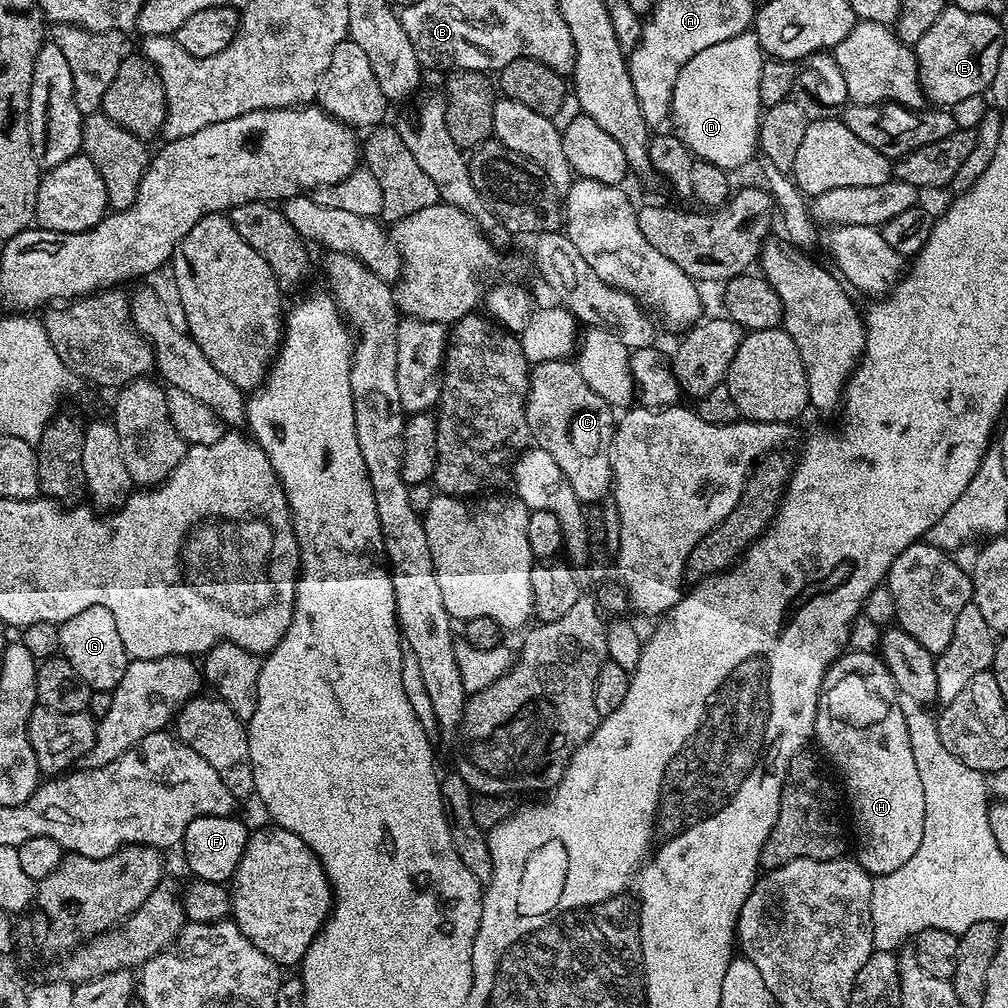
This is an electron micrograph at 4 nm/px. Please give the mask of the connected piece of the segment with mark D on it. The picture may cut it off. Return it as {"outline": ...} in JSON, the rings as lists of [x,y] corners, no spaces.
{"outline":[[[749,30],[734,38],[726,38],[726,42],[706,46],[706,50],[698,50],[698,54],[694,54],[694,58],[690,58],[686,66],[682,66],[674,82],[670,120],[671,123],[676,123],[675,135],[692,151],[695,159],[705,160],[725,170],[733,170],[732,168],[742,167],[752,155],[757,155],[762,115],[758,78],[762,78],[765,59],[765,50],[758,42],[755,31]]]}

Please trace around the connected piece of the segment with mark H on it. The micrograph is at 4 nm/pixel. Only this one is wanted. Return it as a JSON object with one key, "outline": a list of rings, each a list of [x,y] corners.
{"outline":[[[845,651],[844,655],[839,656],[824,671],[824,681],[821,684],[818,708],[816,710],[814,740],[815,743],[820,743],[821,750],[832,759],[833,766],[840,771],[840,776],[844,779],[844,792],[848,795],[848,804],[852,807],[852,820],[856,823],[856,853],[854,853],[854,859],[873,878],[890,874],[894,870],[898,870],[898,866],[902,866],[905,862],[910,862],[910,857],[914,855],[914,850],[918,850],[918,842],[922,842],[922,830],[926,822],[926,798],[922,794],[922,778],[918,778],[918,766],[914,766],[914,750],[910,750],[910,734],[906,734],[906,722],[909,717],[900,709],[900,703],[902,703],[902,700],[896,691],[896,684],[892,680],[890,670],[880,659],[879,655],[874,652]]]}

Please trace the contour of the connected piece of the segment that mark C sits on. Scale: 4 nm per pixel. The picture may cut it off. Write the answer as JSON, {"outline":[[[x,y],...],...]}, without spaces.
{"outline":[[[571,359],[558,361],[542,361],[531,369],[528,377],[528,401],[524,407],[528,419],[528,431],[531,439],[562,469],[562,474],[574,486],[574,494],[585,505],[591,506],[595,500],[609,495],[612,490],[612,457],[610,445],[614,431],[614,409],[607,404],[590,386],[586,386],[586,378],[576,369]]]}

